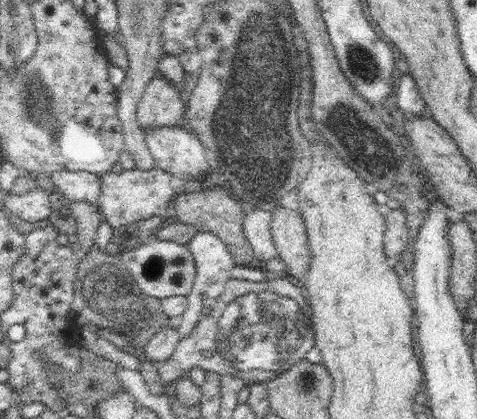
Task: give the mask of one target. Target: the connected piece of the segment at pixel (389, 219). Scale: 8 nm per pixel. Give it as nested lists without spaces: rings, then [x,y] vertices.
[[[391,210],[385,216],[385,236],[383,236],[383,248],[389,266],[397,264],[399,254],[407,246],[405,242],[409,242],[409,238],[411,236],[405,226],[405,214],[401,210]]]

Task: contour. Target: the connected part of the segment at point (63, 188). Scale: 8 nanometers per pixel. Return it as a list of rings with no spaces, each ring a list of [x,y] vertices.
[[[59,170],[49,174],[49,182],[55,188],[55,198],[61,198],[65,204],[87,202],[89,206],[97,206],[101,194],[101,180],[91,172],[69,172]]]

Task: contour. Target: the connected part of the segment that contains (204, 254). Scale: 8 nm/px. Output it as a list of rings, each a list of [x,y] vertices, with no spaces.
[[[195,232],[191,242],[187,244],[187,248],[189,248],[193,262],[195,262],[195,282],[193,282],[191,292],[187,294],[187,308],[175,320],[179,340],[189,336],[189,332],[201,320],[201,308],[205,304],[211,304],[211,300],[215,300],[217,296],[221,296],[225,292],[225,284],[231,280],[231,270],[237,266],[235,258],[231,258],[231,254],[229,254],[229,248],[213,232]]]

